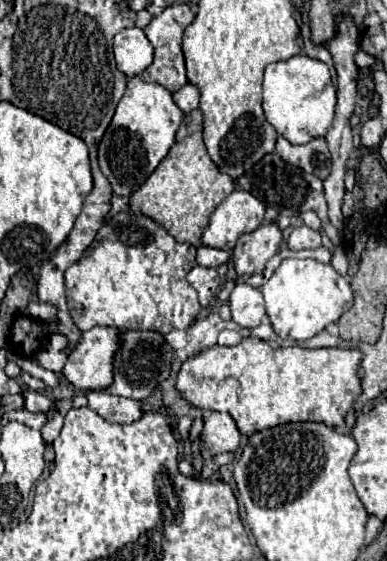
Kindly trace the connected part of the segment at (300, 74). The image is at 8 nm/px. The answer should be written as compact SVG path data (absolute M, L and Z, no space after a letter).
M302 54L290 60L270 64L264 70L262 108L266 120L276 128L278 134L286 136L286 140L290 140L292 144L306 144L318 136L324 136L332 126L336 108L336 90L332 86L328 66Z

